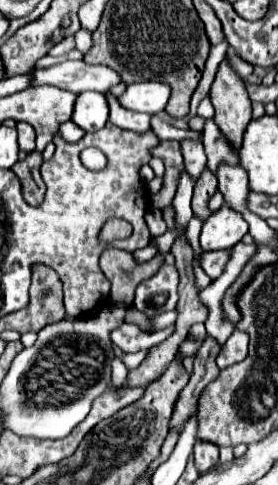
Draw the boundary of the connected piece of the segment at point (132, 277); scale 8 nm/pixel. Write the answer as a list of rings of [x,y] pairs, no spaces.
[[[107,247],[101,255],[101,271],[107,275],[107,279],[111,281],[111,303],[115,307],[131,307],[133,303],[133,293],[135,287],[157,273],[159,265],[163,261],[163,253],[155,255],[151,261],[137,265],[131,257],[131,253],[115,249],[115,247]]]

